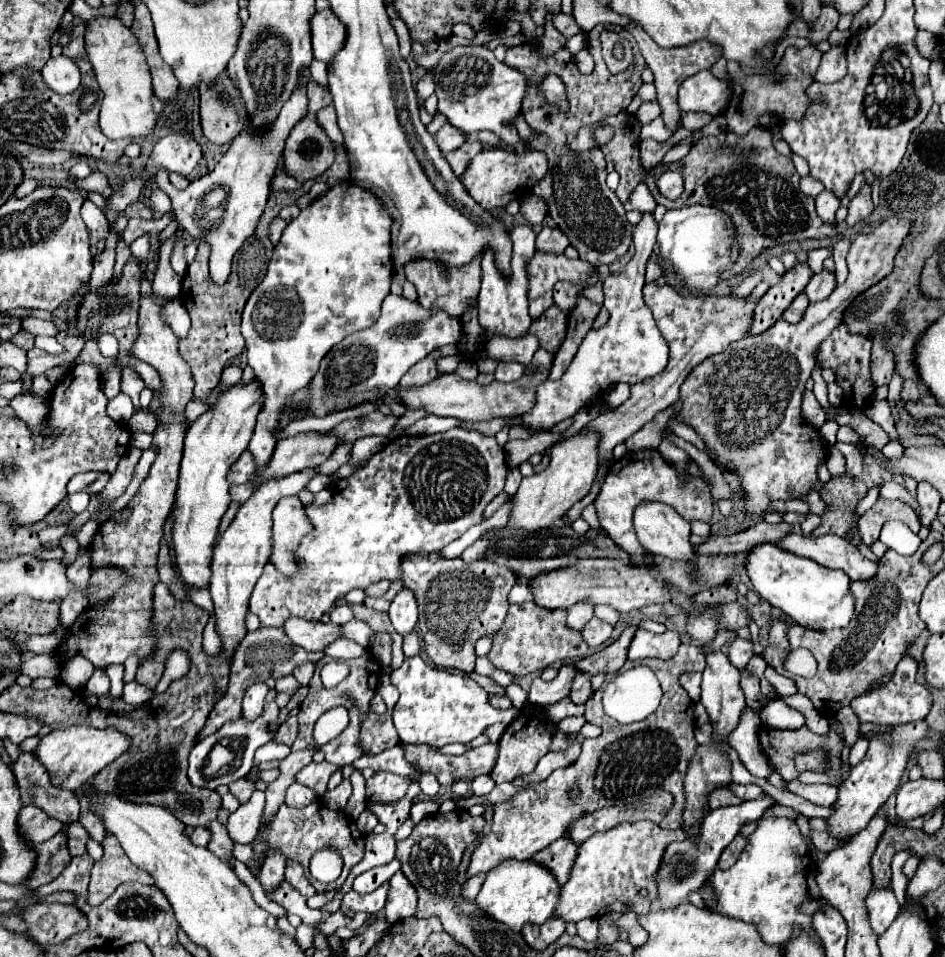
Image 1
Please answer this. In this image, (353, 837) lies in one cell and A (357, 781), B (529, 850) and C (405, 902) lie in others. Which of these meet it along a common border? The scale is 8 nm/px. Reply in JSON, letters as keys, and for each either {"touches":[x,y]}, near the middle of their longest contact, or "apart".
{"A":{"touches":[348,817]},"B":"apart","C":"apart"}

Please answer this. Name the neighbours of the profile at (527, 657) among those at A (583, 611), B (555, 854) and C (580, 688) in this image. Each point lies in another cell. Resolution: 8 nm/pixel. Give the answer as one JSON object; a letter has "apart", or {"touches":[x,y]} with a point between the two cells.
{"A":{"touches":[568,625]},"B":"apart","C":"apart"}

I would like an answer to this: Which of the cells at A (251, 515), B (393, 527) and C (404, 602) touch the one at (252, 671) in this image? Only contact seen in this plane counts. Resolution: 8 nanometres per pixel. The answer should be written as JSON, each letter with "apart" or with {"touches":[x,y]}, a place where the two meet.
{"A":{"touches":[238,644]},"B":{"touches":[271,628]},"C":"apart"}

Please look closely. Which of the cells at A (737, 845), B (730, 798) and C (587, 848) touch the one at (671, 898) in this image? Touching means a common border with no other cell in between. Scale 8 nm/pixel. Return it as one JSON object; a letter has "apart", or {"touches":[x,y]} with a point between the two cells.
{"A":{"touches":[725,847]},"B":{"touches":[726,805]},"C":{"touches":[659,864]}}

